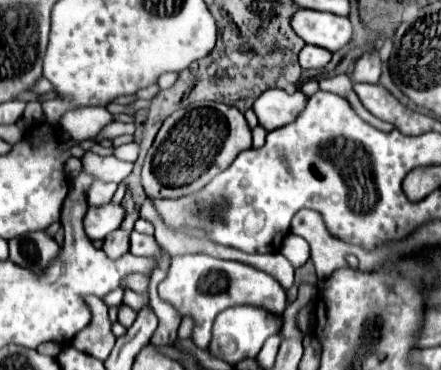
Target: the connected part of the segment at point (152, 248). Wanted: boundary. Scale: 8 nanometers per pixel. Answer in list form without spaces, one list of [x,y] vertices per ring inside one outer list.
[[[134,231],[130,235],[130,253],[142,255],[142,257],[154,257],[154,255],[158,255],[158,243],[154,237]]]

